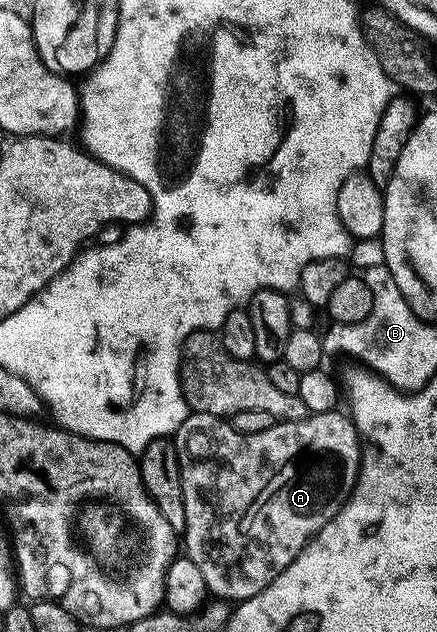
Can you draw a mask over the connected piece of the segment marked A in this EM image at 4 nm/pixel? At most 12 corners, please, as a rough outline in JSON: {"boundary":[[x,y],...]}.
{"boundary":[[346,412],[173,434],[206,592],[265,591],[359,477]]}

